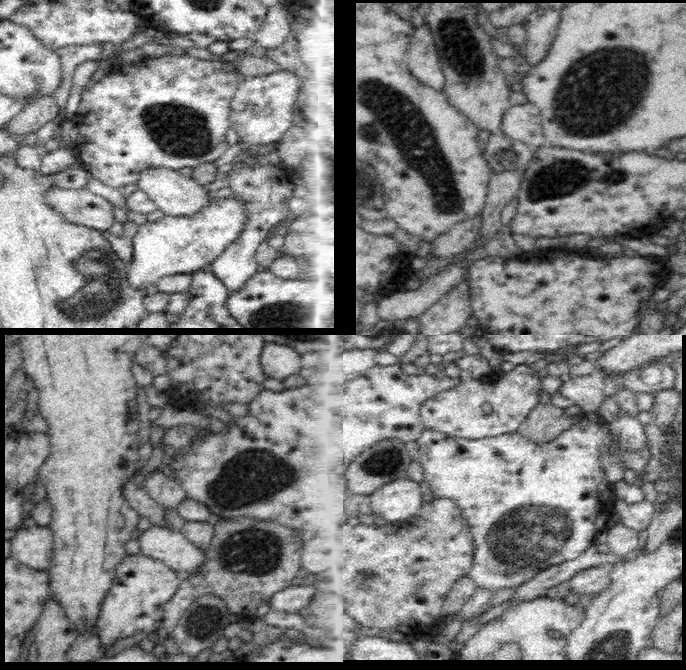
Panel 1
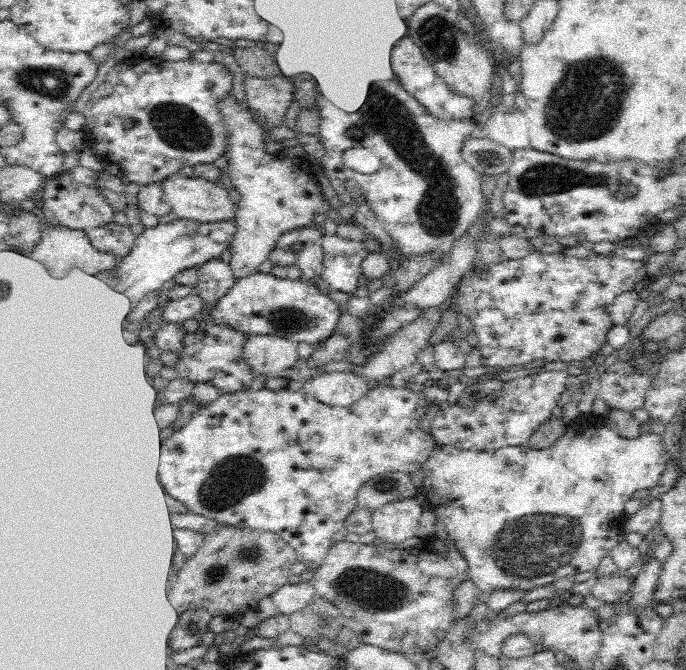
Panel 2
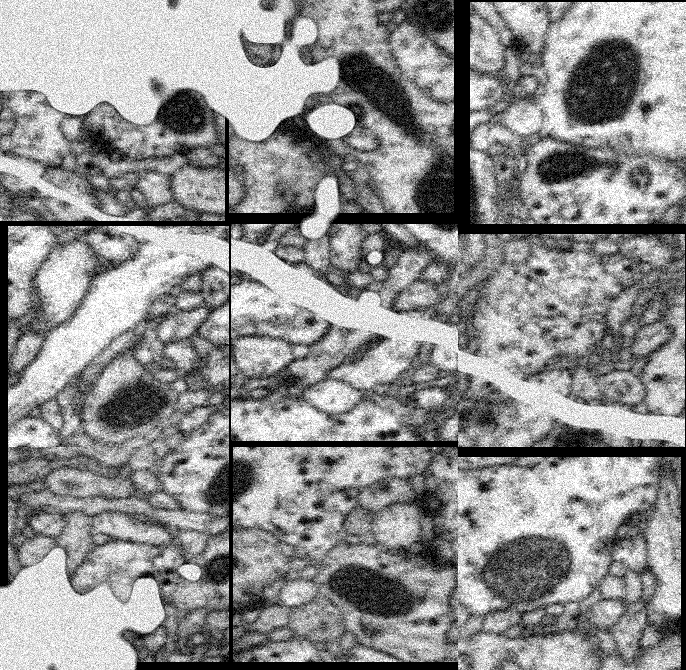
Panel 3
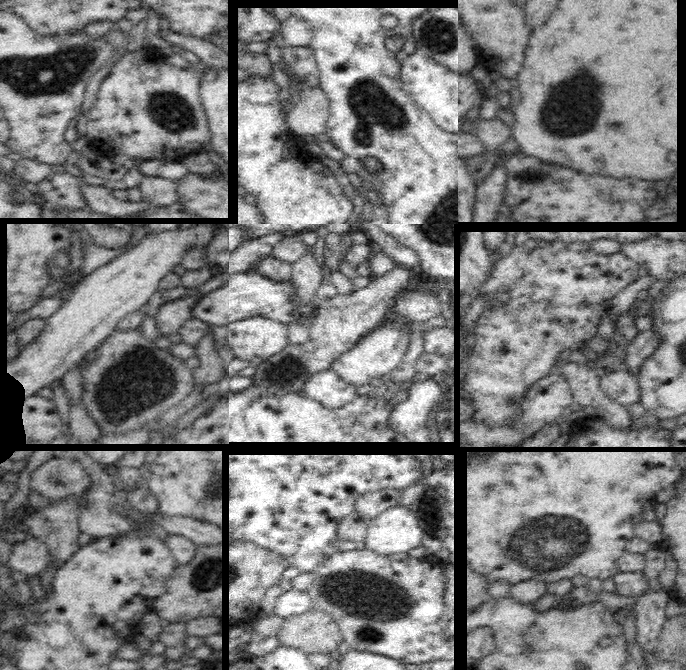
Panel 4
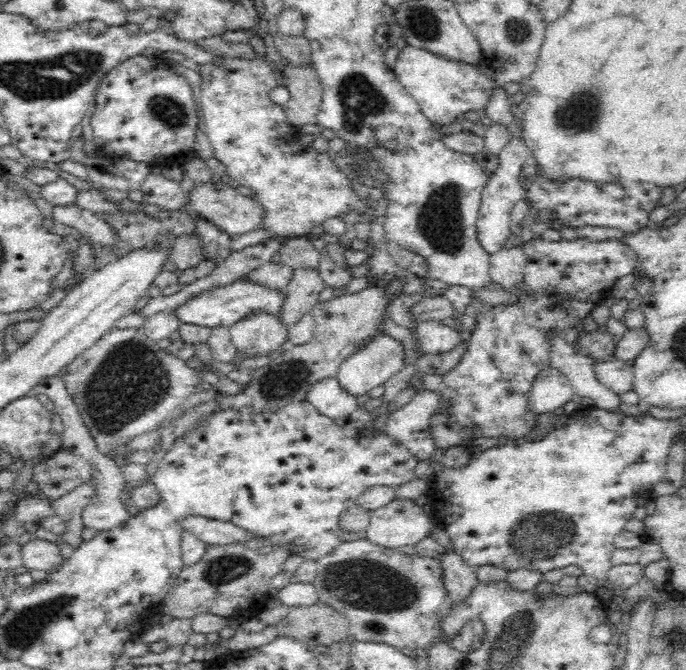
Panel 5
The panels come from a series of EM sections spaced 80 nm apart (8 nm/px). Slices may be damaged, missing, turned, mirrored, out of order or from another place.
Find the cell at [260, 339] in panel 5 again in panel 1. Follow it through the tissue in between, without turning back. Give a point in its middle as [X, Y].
[279, 361]

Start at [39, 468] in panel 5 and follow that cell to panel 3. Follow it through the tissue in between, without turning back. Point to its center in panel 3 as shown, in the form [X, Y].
[72, 482]

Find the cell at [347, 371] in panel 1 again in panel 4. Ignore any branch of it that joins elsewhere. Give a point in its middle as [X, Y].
[331, 391]

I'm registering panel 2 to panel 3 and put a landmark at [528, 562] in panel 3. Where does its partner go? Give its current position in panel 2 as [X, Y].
[539, 535]

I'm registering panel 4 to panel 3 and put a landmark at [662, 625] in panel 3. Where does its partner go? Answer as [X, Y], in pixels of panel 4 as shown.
[683, 600]

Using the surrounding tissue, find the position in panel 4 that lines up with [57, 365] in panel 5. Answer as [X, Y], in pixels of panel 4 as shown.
[64, 361]

